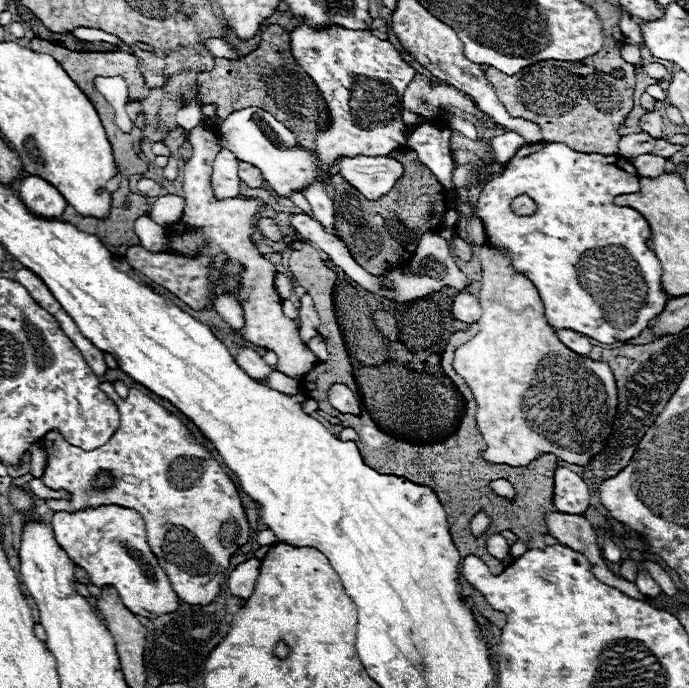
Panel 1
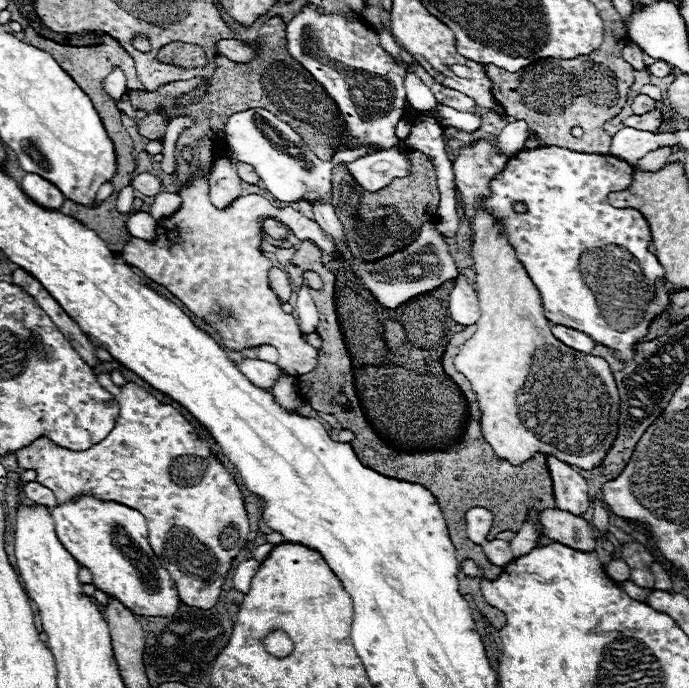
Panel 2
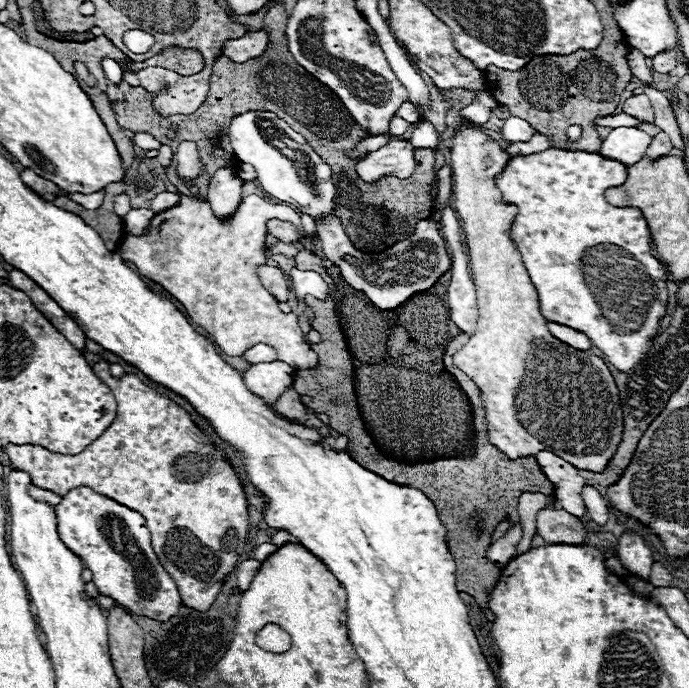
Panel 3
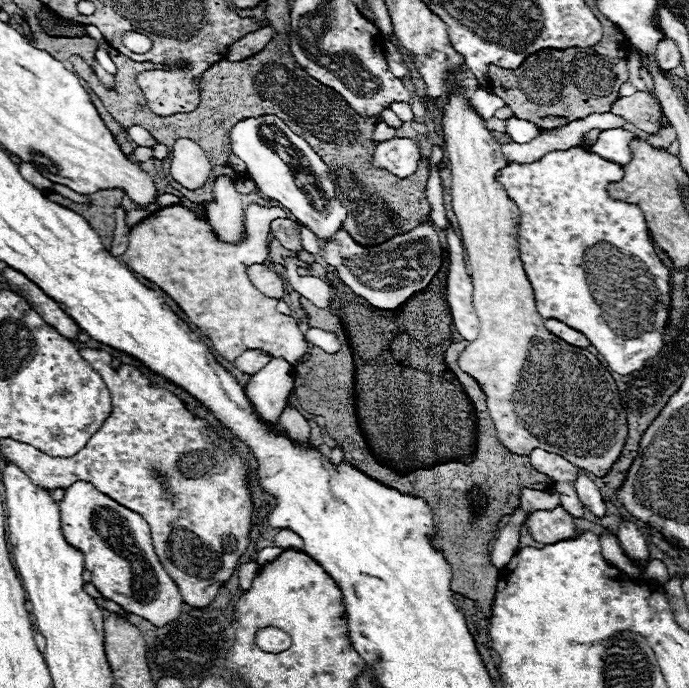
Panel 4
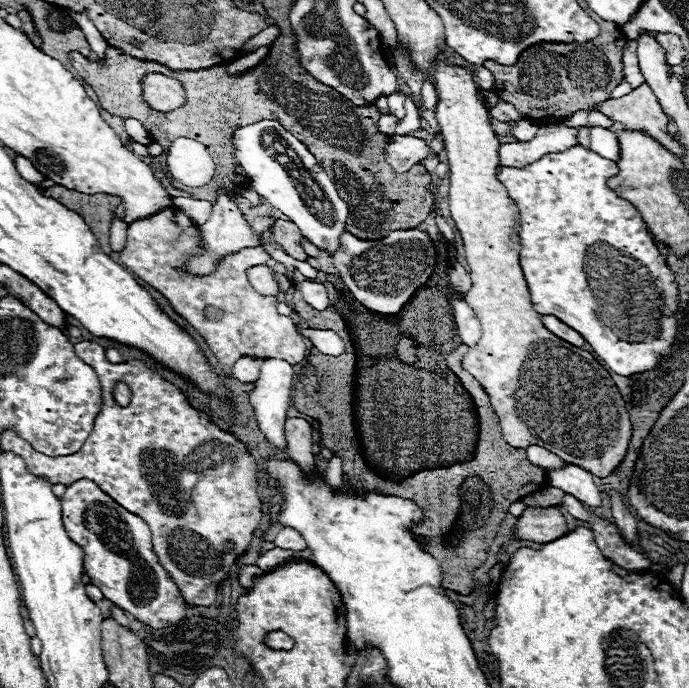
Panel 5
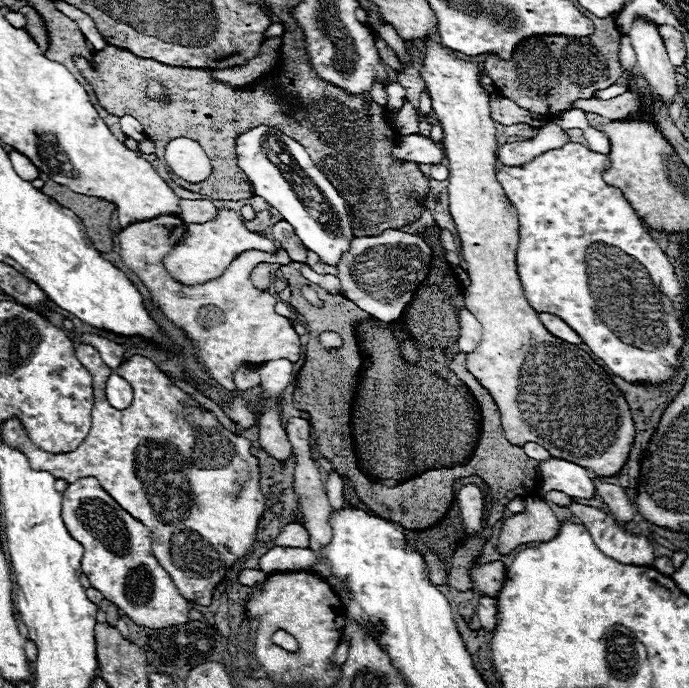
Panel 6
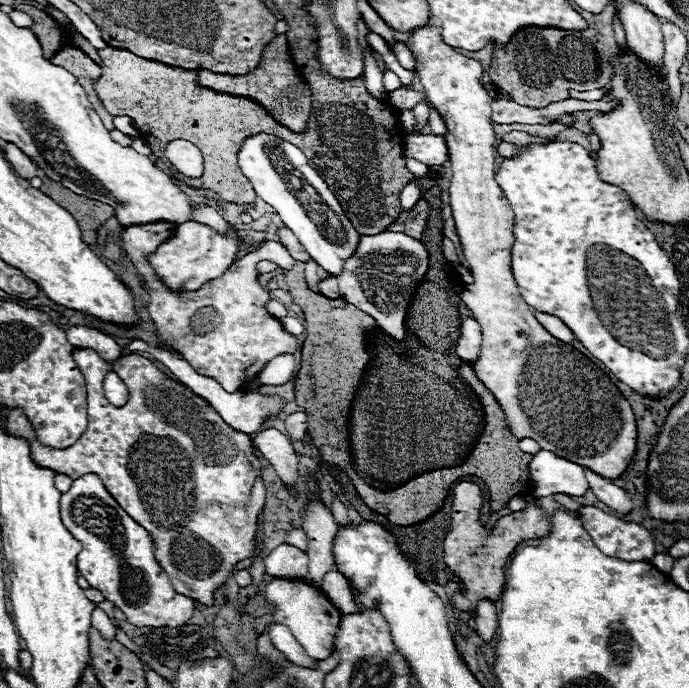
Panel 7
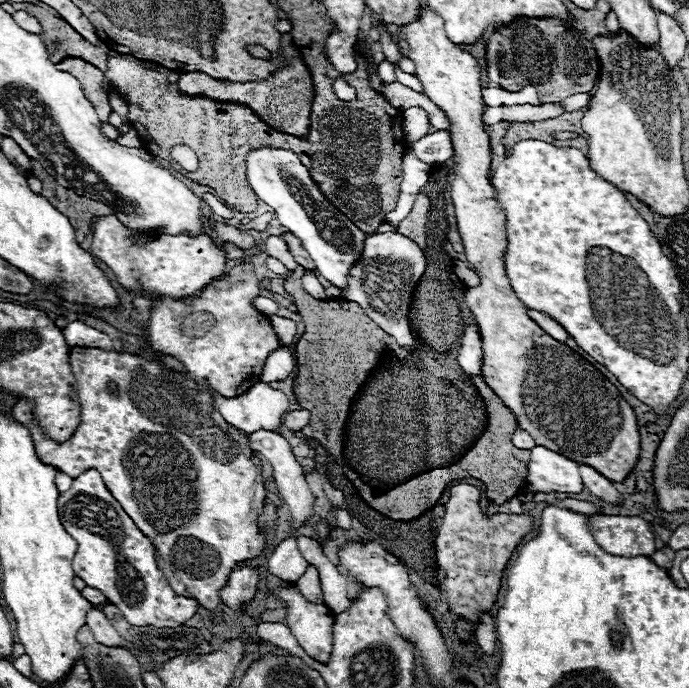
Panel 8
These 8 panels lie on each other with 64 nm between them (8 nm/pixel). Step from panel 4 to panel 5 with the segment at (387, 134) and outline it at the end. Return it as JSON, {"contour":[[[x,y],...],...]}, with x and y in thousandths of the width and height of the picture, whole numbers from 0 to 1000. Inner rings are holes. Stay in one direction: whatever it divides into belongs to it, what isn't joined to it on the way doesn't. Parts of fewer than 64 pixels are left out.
{"contour":[[[554,169],[552,172],[552,177],[549,177],[549,189],[554,192],[554,195],[560,195],[560,198],[569,198],[575,189],[575,177],[578,177],[578,172],[575,169]]]}

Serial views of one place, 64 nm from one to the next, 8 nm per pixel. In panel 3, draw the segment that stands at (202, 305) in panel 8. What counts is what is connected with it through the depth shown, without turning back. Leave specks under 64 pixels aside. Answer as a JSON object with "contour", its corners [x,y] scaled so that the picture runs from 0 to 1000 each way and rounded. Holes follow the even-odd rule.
{"contour":[[[279,273],[276,285],[264,282],[261,288],[264,291],[258,299],[224,314],[224,320],[229,323],[218,326],[212,343],[183,343],[180,355],[174,358],[174,372],[192,381],[206,401],[229,410],[255,436],[261,436],[270,453],[276,456],[276,462],[287,474],[299,477],[299,483],[308,488],[308,494],[325,515],[343,517],[343,515],[354,515],[360,506],[372,500],[389,500],[403,512],[406,526],[415,526],[418,532],[433,538],[456,535],[462,529],[462,517],[450,506],[450,500],[444,500],[441,483],[433,474],[433,462],[427,456],[412,456],[403,448],[403,436],[377,413],[372,398],[372,390],[389,381],[386,323],[403,317],[403,320],[418,320],[424,326],[435,326],[435,311],[418,297],[392,297],[380,285],[363,282],[348,291],[343,308],[334,317],[322,320],[311,314],[299,291],[287,288],[287,273]]]}

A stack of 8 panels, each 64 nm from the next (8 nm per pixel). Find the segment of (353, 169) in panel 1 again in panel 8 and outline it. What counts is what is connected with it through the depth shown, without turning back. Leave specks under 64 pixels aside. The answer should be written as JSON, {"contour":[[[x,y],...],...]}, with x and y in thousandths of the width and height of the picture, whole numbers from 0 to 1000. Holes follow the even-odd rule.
{"contour":[[[647,189],[618,195],[610,203],[592,209],[592,221],[598,221],[607,233],[612,233],[621,241],[636,241],[636,238],[653,233],[659,224],[653,195]]]}

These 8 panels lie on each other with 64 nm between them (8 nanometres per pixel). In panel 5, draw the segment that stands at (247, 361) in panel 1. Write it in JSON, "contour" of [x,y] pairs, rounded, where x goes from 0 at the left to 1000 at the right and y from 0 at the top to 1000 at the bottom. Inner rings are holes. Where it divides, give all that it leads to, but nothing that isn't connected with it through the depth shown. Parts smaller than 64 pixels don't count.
{"contour":[[[389,520],[383,523],[377,535],[377,547],[369,555],[369,567],[360,573],[363,587],[369,590],[374,619],[392,648],[401,654],[415,654],[415,637],[412,637],[412,610],[415,610],[415,596],[421,587],[421,564],[427,555],[427,532],[418,529],[415,523],[403,520]]]}

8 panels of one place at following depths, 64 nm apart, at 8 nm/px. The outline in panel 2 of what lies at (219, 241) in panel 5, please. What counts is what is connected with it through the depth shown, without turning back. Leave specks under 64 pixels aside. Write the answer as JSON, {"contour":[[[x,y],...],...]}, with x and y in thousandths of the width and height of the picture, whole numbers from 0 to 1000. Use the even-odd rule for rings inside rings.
{"contour":[[[325,224],[311,235],[305,253],[305,291],[313,302],[328,302],[351,279],[351,262],[343,253],[343,238],[345,233],[334,224]]]}

